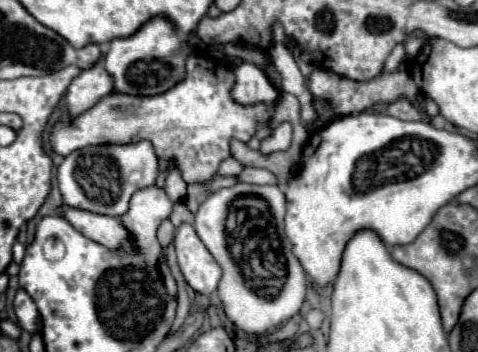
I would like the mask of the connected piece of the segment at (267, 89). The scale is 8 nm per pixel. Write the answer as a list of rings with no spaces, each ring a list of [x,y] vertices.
[[[241,62],[235,68],[235,88],[233,98],[241,104],[255,104],[255,102],[275,102],[279,90],[271,84],[271,80],[259,70],[255,64]]]

